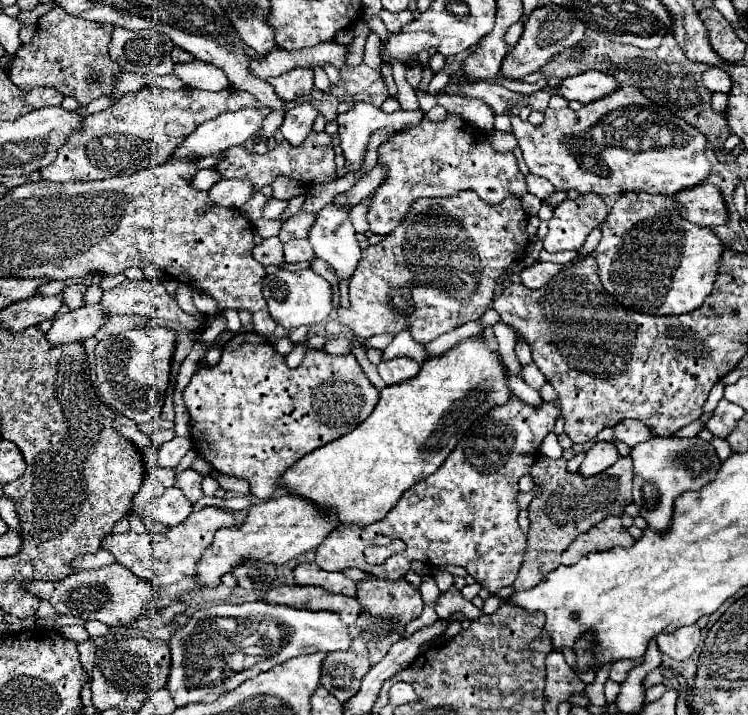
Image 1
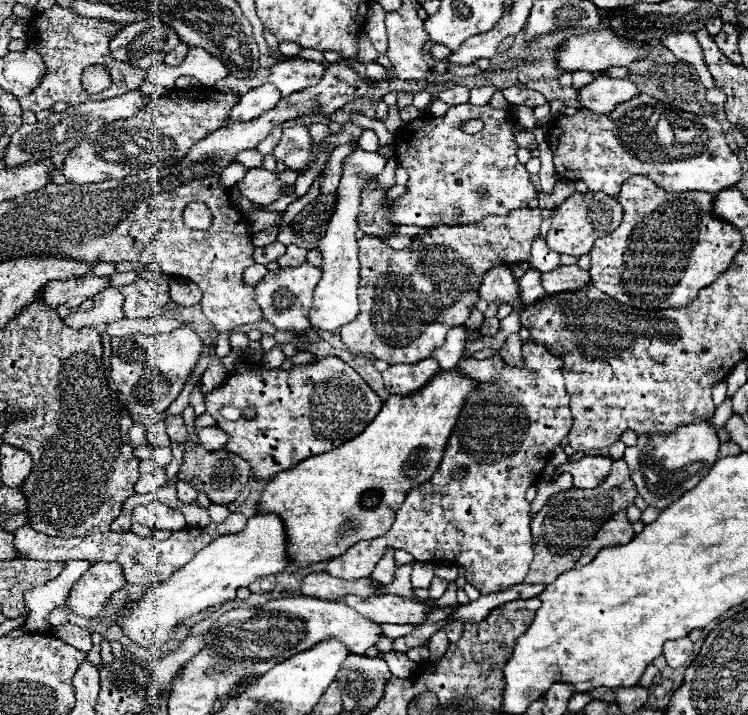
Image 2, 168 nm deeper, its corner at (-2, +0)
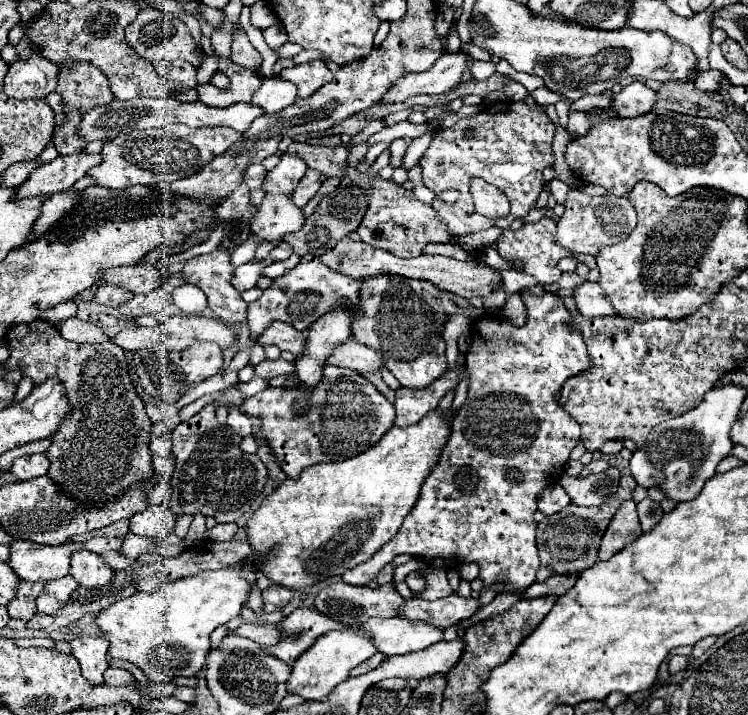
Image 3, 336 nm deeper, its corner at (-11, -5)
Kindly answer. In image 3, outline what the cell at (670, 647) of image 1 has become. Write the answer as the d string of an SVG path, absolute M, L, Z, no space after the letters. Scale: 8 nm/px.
M674 655L670 661L668 661L668 671L670 675L676 675L680 671L684 671L688 667L688 657L686 655Z

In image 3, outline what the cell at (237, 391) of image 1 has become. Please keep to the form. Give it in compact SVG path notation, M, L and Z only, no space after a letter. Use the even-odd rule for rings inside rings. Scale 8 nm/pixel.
M334 365L324 367L322 379L312 391L308 389L308 393L304 393L304 389L298 389L298 387L268 387L254 397L246 397L242 401L242 413L262 417L264 425L260 427L260 433L264 441L268 443L272 455L276 457L280 469L290 479L298 479L300 473L310 465L342 461L342 459L348 459L366 451L394 425L394 405L360 373L348 371L344 367L334 367ZM302 395L308 397L308 407L304 413L296 413L294 401L296 397L302 397Z

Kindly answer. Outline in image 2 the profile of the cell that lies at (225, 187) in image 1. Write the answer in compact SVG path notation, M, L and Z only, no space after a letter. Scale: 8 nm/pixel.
M253 168L247 172L247 176L237 184L243 196L247 196L251 202L267 206L281 198L281 194L293 194L293 186L281 184L279 176L275 172L269 172L265 168Z

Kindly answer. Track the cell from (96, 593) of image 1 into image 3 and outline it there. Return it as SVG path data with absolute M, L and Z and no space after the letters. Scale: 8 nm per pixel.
M76 551L72 555L70 573L86 589L110 585L112 577L114 577L114 573L108 569L108 565L104 565L104 561L92 551Z

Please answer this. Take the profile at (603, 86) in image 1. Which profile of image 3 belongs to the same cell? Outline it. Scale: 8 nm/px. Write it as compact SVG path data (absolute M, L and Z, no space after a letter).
M632 81L612 97L610 109L620 117L638 117L654 109L656 93L640 81Z

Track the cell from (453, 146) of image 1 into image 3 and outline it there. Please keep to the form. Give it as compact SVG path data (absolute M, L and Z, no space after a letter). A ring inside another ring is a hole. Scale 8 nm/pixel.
M498 101L472 117L460 119L452 129L438 129L432 137L430 147L418 161L418 165L422 167L424 185L436 193L436 199L432 201L432 209L448 225L448 231L452 235L466 235L490 227L504 229L510 227L516 217L524 217L528 215L528 211L536 209L536 201L544 185L542 171L554 165L554 155L552 155L554 129L556 127L548 119L548 115L530 109L526 101L518 101L518 103ZM468 127L476 131L476 135L470 139L464 137L462 133ZM478 177L482 177L486 183L494 183L494 187L498 187L510 199L512 211L508 219L492 221L476 213L468 185L472 183L472 179ZM450 189L460 193L458 201L454 203L446 203L440 199L440 195Z

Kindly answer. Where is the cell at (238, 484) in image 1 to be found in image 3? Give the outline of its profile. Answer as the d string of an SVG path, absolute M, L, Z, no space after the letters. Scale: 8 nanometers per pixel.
M206 405L200 413L180 423L172 431L172 453L176 459L176 469L172 475L174 493L166 503L176 515L180 513L204 513L216 515L218 523L246 523L246 515L252 513L252 503L262 493L268 479L264 463L256 455L244 455L240 451L242 437L232 433L228 425L222 425L214 417L214 405Z

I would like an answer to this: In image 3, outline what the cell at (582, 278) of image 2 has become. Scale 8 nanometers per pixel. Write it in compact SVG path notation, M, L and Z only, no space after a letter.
M584 281L578 287L574 287L572 299L576 301L578 313L584 317L614 315L612 303L604 297L604 291L596 281Z

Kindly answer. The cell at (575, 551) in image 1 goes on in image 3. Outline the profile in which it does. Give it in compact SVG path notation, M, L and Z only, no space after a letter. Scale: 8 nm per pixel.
M626 501L616 511L616 517L612 517L612 521L610 521L610 525L608 525L608 529L602 537L598 557L600 559L610 559L614 553L618 553L626 545L634 543L640 535L642 535L642 529L640 529L638 513L636 513L636 503Z

